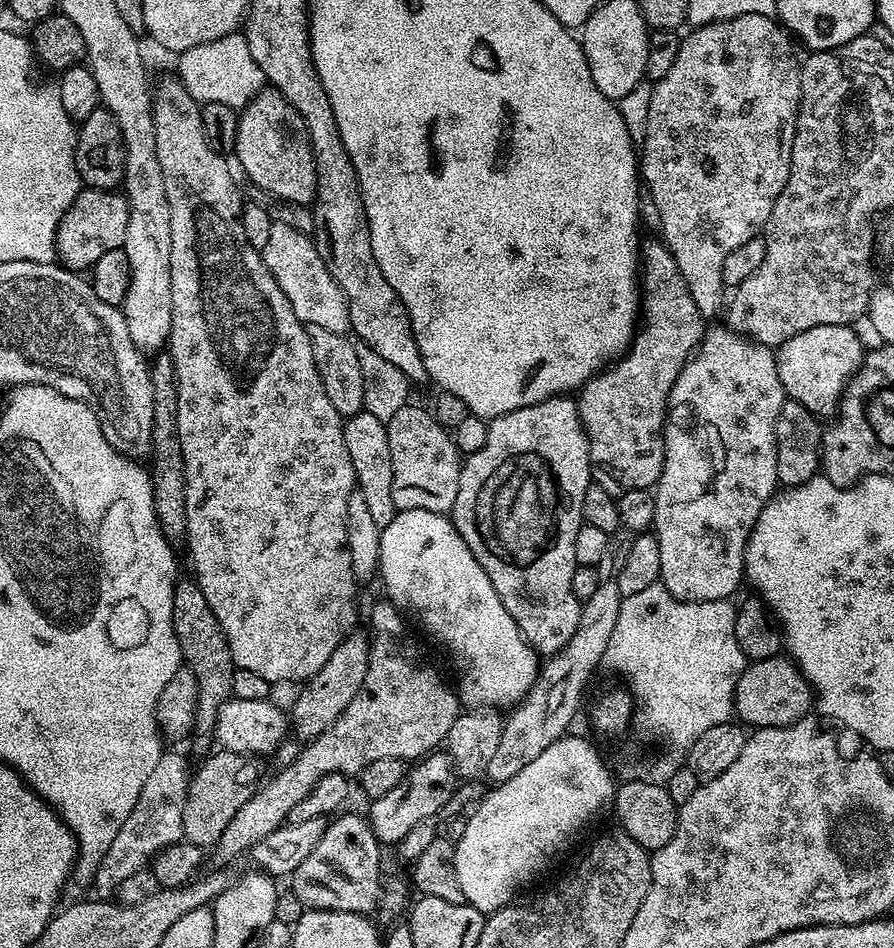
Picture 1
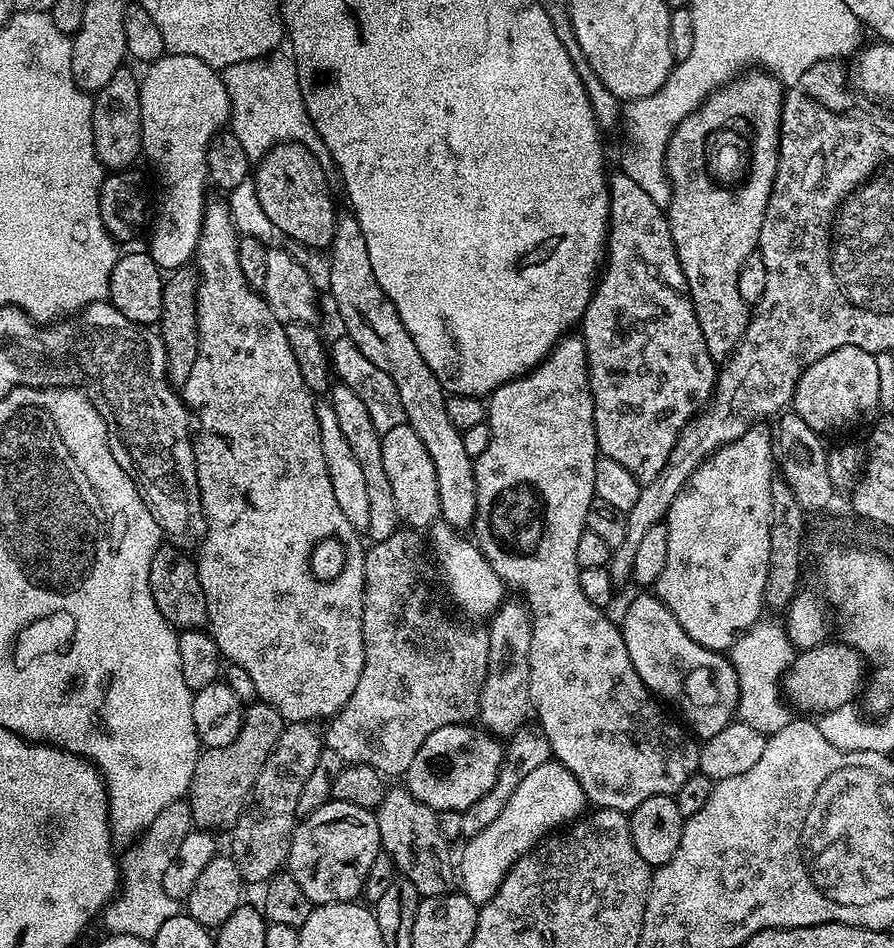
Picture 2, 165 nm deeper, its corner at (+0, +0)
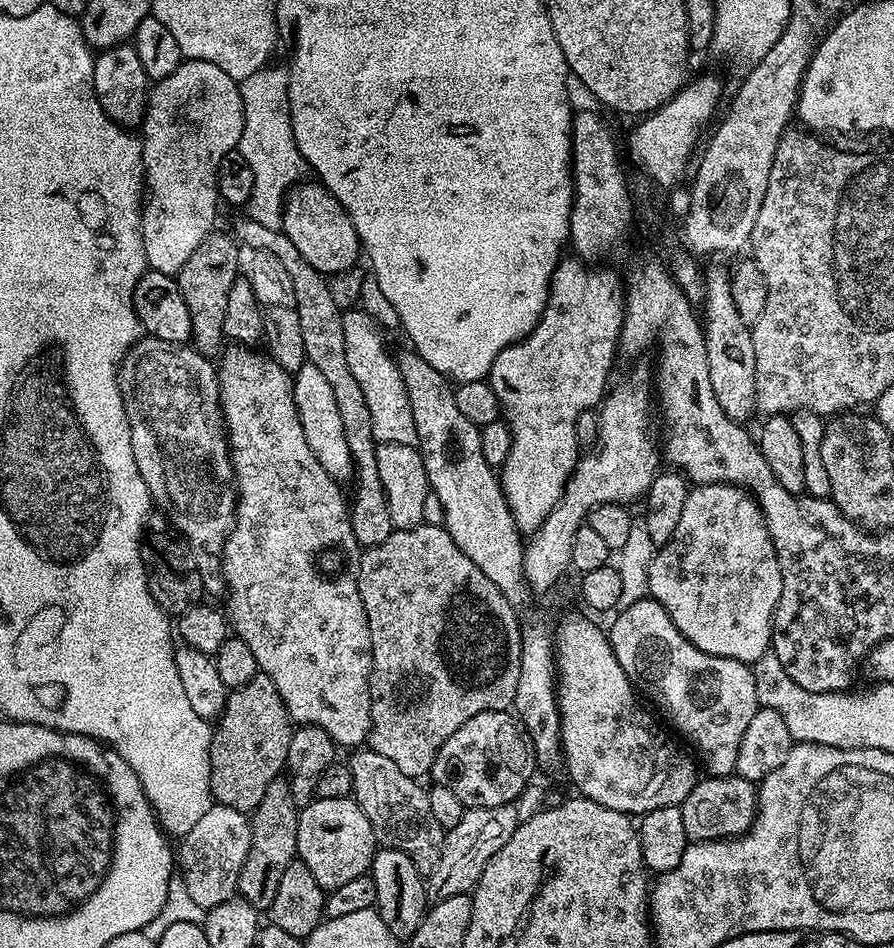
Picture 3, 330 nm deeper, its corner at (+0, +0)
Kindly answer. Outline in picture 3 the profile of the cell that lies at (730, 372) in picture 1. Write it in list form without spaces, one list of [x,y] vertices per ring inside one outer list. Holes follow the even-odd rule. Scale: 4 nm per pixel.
[[[702,484],[693,487],[686,498],[686,506],[682,506],[682,514],[678,518],[678,526],[674,529],[674,538],[668,544],[659,545],[655,549],[655,556],[649,564],[648,593],[651,599],[657,600],[670,614],[674,626],[691,644],[698,646],[698,650],[706,650],[706,654],[734,658],[738,662],[752,666],[761,660],[768,651],[772,642],[772,615],[778,606],[778,598],[782,594],[782,570],[778,566],[778,554],[774,550],[774,542],[766,530],[764,515],[756,504],[751,492],[740,488],[737,484]]]

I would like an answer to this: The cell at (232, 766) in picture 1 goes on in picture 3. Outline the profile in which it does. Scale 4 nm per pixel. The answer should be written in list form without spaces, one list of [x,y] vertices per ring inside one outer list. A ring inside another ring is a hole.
[[[257,674],[246,686],[231,689],[208,742],[211,799],[222,807],[251,814],[258,802],[262,802],[266,786],[285,771],[293,727],[294,721],[282,702],[282,694],[278,694],[278,686],[274,686],[268,676]]]

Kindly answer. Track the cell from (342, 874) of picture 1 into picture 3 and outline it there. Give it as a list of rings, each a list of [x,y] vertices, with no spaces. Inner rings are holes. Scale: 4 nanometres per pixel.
[[[347,796],[342,798],[313,798],[310,803],[299,809],[299,813],[296,855],[310,870],[310,874],[314,874],[318,886],[331,890],[344,885],[345,882],[351,882],[353,878],[365,875],[371,869],[372,859],[376,857],[378,851],[376,836],[372,833],[372,827],[366,814],[362,814],[355,799]]]

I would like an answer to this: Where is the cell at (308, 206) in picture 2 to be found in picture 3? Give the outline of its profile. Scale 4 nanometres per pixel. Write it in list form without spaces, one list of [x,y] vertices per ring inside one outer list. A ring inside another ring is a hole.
[[[301,182],[284,198],[282,230],[294,247],[302,253],[302,258],[314,266],[314,270],[323,272],[325,277],[336,272],[347,272],[355,269],[356,259],[361,259],[360,239],[354,230],[354,222],[348,211],[340,205],[338,198],[330,194],[319,182]]]

